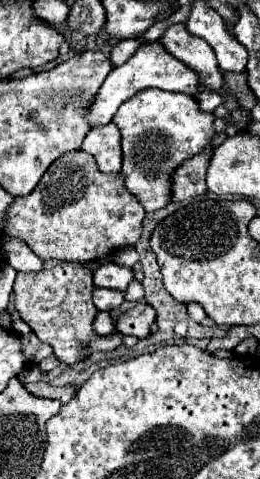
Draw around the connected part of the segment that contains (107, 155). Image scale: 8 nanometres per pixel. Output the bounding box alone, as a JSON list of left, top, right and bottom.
[82,123,122,173]

